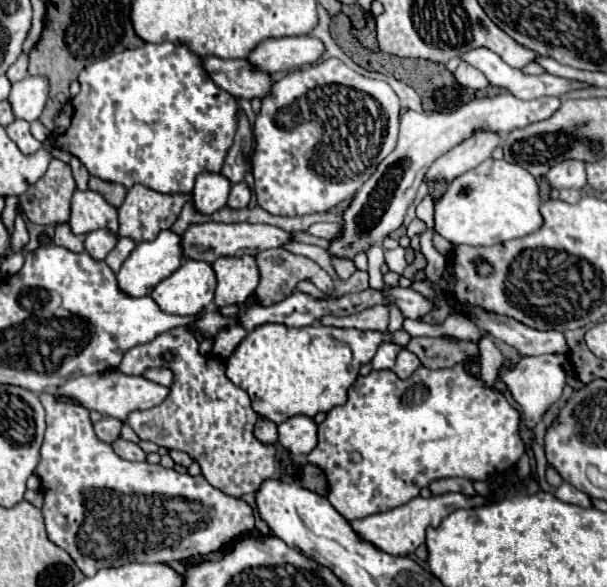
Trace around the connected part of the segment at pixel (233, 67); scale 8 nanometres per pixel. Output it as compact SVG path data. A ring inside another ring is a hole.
M203 57L203 69L207 69L215 85L235 99L265 97L271 87L271 77L263 71L255 71L245 59Z

